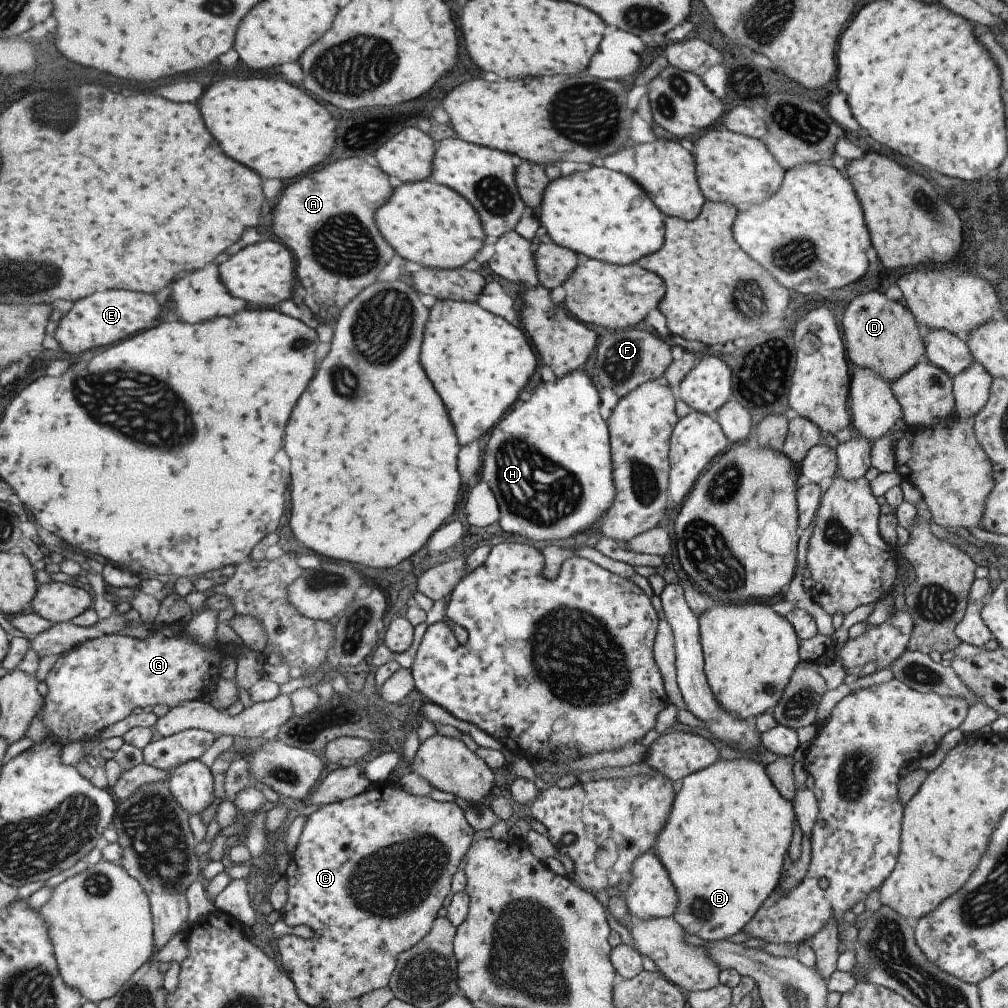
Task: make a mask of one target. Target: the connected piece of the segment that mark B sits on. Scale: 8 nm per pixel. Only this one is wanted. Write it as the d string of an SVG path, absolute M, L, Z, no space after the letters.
M745 757L735 758L734 760L720 759L707 768L698 770L690 775L684 776L677 783L677 789L674 793L674 799L664 827L659 831L651 852L656 854L663 868L668 872L669 880L672 882L677 897L677 906L672 919L679 924L685 934L699 936L704 941L716 941L729 938L742 928L753 918L757 909L764 903L764 900L773 893L777 880L788 863L787 848L791 834L793 834L793 822L796 818L789 799L782 797L777 789L771 784L766 775L764 764L756 763Z

